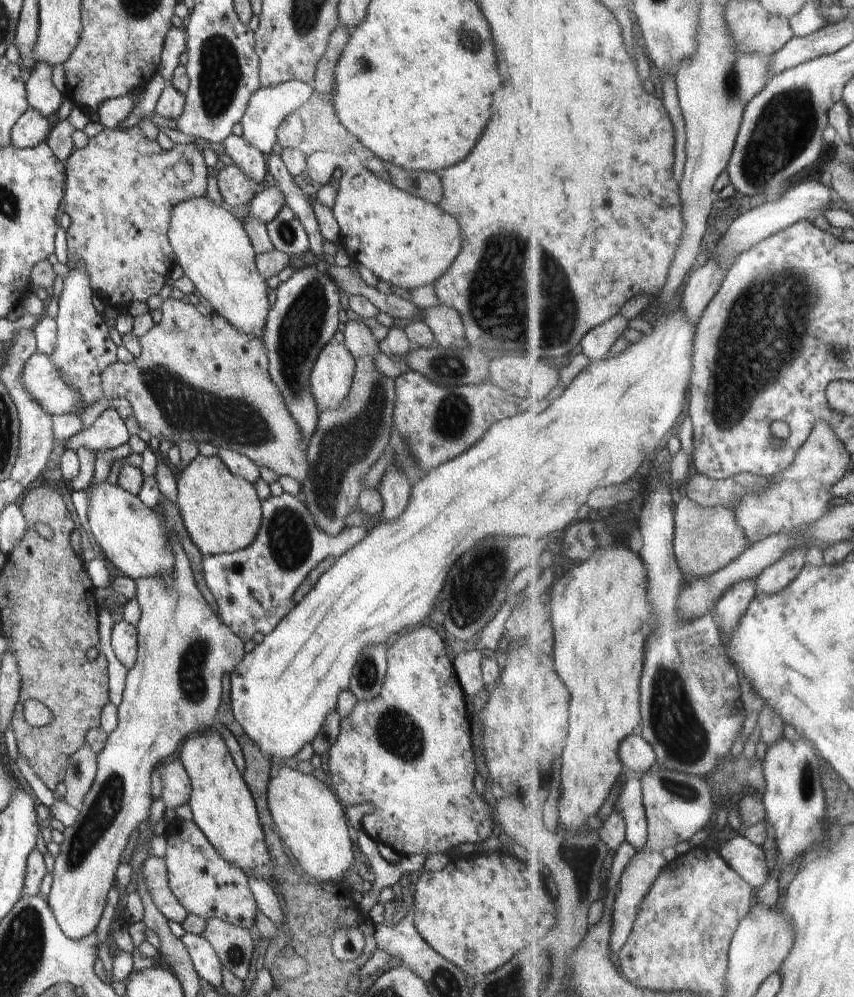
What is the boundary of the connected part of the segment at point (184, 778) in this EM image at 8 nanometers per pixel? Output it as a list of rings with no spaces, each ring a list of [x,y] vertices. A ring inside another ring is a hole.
[[[165,760],[157,766],[162,781],[161,800],[172,810],[187,805],[191,798],[191,781],[179,760]]]

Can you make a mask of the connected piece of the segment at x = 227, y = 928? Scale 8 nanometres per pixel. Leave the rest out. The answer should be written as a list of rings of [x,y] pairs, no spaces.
[[[218,918],[208,919],[206,922],[202,936],[214,948],[221,965],[239,980],[246,981],[254,952],[250,930]]]

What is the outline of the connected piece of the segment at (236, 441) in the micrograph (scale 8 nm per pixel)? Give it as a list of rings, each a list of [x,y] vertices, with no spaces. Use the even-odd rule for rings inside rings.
[[[164,299],[164,302],[162,302],[162,306],[160,306],[159,309],[162,310],[162,320],[160,320],[160,322],[147,334],[144,334],[144,336],[139,338],[142,346],[141,356],[135,358],[134,362],[131,364],[123,364],[116,360],[101,373],[101,390],[104,394],[108,398],[127,399],[132,405],[133,416],[138,422],[138,425],[148,432],[148,434],[152,435],[152,437],[154,436],[154,438],[158,438],[159,440],[160,438],[164,438],[171,441],[173,444],[177,444],[179,441],[195,441],[198,444],[209,443],[218,449],[226,448],[250,458],[258,468],[266,466],[266,468],[274,471],[278,477],[289,476],[302,484],[308,477],[309,465],[305,454],[308,441],[302,439],[296,422],[290,417],[290,414],[286,409],[281,393],[270,379],[269,361],[261,340],[258,337],[254,337],[252,334],[239,332],[232,324],[230,324],[230,322],[228,322],[228,320],[225,320],[215,312],[212,312],[207,316],[202,316],[194,305],[184,304],[184,302],[177,299]]]

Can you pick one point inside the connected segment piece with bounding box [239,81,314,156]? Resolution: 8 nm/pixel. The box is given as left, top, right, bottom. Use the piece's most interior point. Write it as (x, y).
(268, 107)

